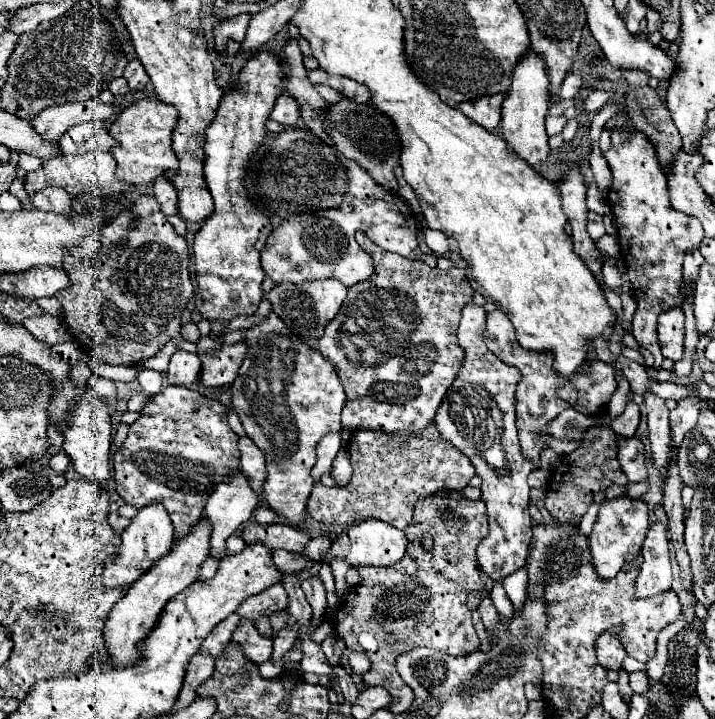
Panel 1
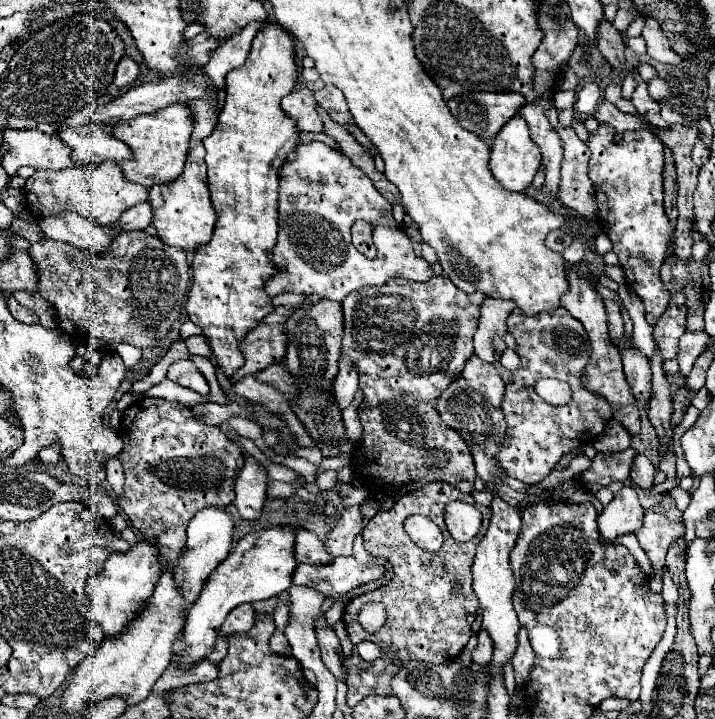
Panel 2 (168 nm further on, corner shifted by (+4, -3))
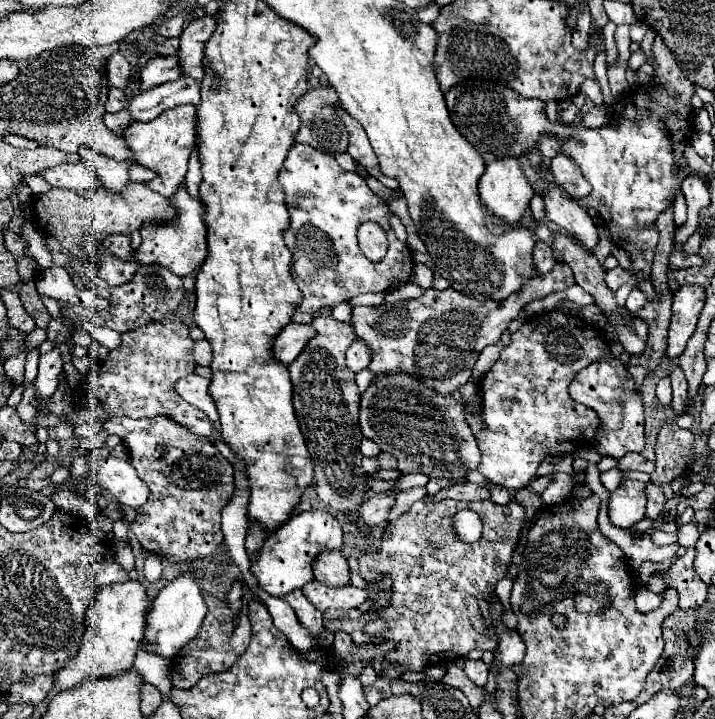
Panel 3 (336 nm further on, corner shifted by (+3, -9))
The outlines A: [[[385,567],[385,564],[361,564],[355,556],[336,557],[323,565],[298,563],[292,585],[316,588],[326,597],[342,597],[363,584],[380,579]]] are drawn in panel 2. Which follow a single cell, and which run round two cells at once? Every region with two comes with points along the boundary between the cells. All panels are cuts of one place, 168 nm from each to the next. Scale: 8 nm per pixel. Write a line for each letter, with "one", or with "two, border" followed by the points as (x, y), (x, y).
A: one

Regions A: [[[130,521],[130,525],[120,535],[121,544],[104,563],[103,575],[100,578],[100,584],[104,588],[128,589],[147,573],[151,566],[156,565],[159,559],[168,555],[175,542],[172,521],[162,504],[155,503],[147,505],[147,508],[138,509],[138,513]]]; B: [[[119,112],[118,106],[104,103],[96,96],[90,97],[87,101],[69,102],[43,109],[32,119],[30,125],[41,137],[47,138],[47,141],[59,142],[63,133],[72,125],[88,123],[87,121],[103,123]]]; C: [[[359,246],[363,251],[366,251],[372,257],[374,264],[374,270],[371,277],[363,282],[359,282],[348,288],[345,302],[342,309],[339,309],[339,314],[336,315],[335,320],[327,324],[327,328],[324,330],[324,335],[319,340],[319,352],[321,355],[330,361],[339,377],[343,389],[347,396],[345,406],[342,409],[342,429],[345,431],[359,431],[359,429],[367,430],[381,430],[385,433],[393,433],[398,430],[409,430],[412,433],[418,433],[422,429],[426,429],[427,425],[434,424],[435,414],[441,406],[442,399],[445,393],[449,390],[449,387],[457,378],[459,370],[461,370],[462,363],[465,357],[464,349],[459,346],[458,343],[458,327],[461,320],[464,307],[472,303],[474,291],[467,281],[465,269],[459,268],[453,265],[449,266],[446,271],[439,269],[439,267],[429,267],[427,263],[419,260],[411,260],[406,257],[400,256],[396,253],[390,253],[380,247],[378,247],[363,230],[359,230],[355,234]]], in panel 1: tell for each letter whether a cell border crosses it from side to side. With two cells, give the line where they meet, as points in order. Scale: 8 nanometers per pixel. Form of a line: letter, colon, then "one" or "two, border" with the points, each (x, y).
A: one
B: one
C: one

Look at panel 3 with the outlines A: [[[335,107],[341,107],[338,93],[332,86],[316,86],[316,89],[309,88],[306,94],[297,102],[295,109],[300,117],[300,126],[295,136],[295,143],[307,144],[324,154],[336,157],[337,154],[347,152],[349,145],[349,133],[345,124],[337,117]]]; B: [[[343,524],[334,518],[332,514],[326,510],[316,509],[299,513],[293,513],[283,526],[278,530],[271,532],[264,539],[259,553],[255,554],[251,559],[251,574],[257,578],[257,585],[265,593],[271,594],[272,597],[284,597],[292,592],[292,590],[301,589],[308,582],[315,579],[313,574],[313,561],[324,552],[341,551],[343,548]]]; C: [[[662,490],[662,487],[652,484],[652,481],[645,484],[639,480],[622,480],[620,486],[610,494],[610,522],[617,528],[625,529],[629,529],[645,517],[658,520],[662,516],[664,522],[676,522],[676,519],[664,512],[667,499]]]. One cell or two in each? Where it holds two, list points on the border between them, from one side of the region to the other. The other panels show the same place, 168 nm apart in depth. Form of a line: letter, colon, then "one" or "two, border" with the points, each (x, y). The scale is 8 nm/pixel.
A: one
B: one
C: two, border (647, 484), (644, 487), (646, 497), (645, 516)

